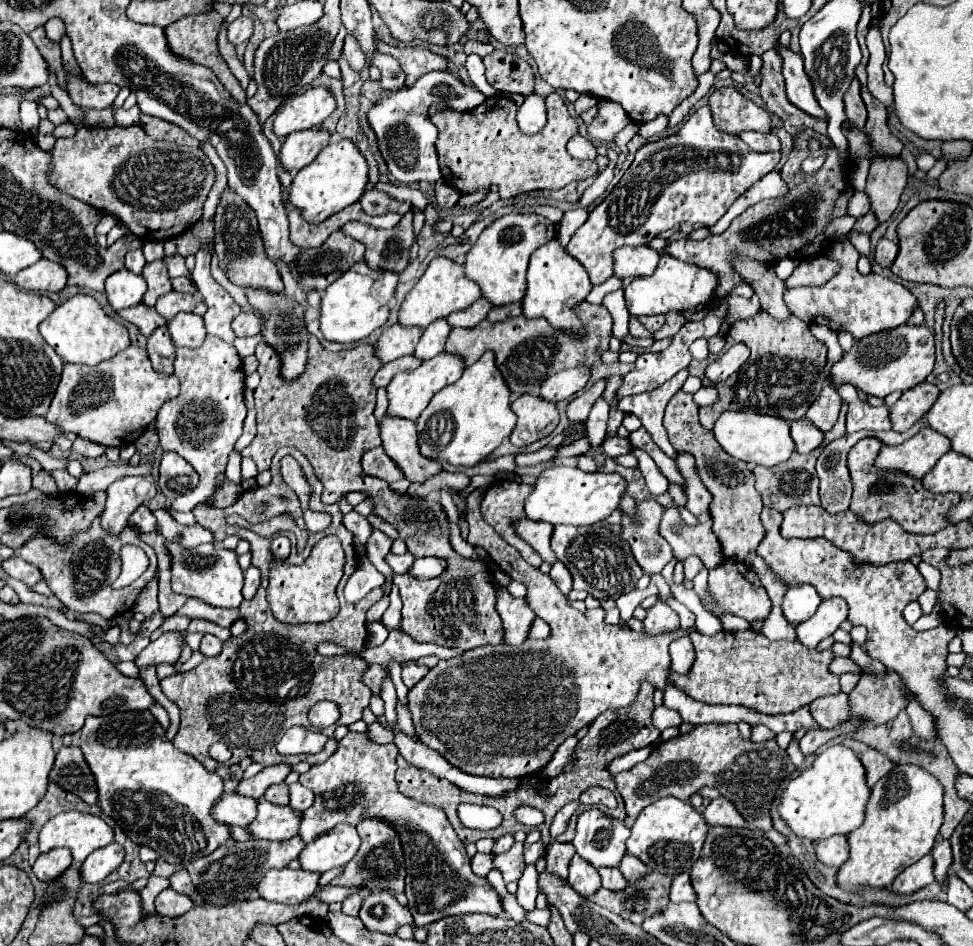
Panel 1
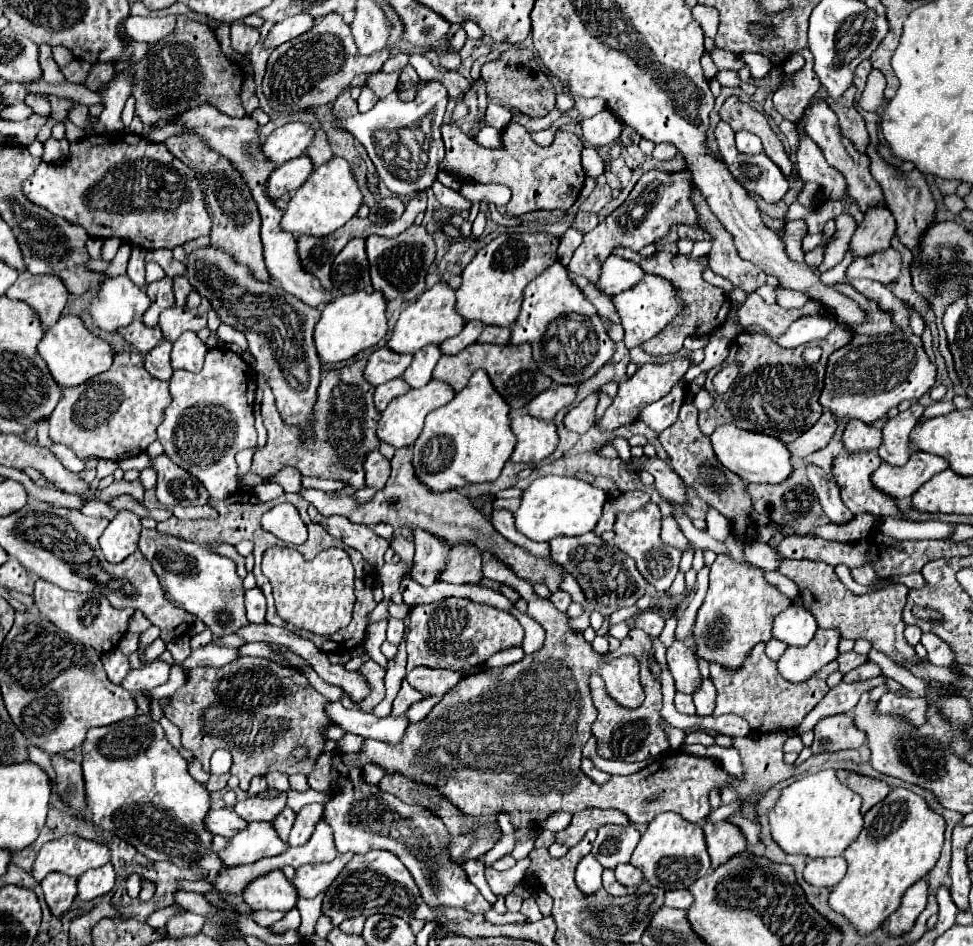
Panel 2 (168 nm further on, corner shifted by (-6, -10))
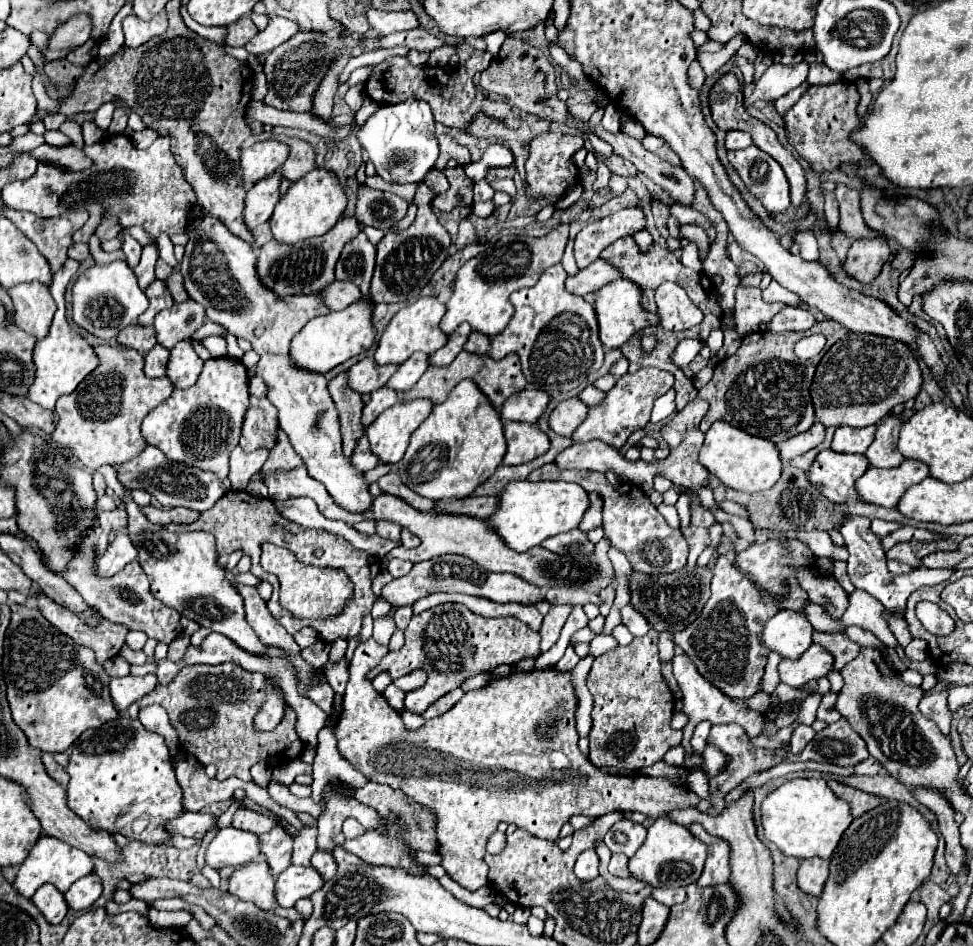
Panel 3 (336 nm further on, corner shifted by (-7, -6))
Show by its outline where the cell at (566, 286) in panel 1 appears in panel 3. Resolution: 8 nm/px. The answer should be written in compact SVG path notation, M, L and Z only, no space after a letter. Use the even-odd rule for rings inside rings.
M557 264L545 270L535 286L513 292L509 300L515 306L515 314L507 328L491 338L489 350L489 356L497 360L509 352L517 352L527 382L551 396L577 388L589 374L603 366L605 356L595 308L587 304L583 296L571 294L565 288L565 280L567 272Z

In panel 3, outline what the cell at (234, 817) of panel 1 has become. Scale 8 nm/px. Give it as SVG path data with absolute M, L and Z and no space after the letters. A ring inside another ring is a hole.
M185 812L181 814L181 818L169 822L169 830L201 840L207 832L217 830L217 820L219 816L209 812Z

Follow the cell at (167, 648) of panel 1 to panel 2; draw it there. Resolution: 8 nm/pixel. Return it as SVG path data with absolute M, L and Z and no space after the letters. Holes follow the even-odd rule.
M162 660L150 662L150 666L142 666L138 670L132 670L122 680L122 686L128 692L150 692L152 688L164 684L168 680L170 666Z

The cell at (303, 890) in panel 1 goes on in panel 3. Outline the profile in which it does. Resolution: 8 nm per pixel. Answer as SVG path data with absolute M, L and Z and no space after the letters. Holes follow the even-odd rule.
M263 858L253 860L247 866L235 870L229 878L227 890L241 900L253 902L261 910L273 910L277 906L275 876L271 874L269 864Z

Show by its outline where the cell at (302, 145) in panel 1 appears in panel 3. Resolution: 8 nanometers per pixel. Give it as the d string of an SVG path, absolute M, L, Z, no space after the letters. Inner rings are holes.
M281 172L271 174L269 178L263 178L261 182L255 182L247 190L245 198L245 222L251 230L255 230L259 224L271 218L275 204L279 202L279 186L283 182Z

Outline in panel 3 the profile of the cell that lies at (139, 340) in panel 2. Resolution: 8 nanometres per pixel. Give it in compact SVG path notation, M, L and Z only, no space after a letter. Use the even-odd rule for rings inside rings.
M139 324L127 326L125 330L119 332L119 344L127 346L127 348L133 348L139 354L145 354L145 352L149 352L157 344L155 330L139 326Z

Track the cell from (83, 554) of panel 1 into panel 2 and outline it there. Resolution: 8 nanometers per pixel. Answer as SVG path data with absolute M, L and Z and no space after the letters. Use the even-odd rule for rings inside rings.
M42 578L36 580L34 606L54 626L58 626L60 630L68 632L74 640L78 640L78 642L82 642L86 646L92 646L98 654L106 654L106 652L110 652L110 650L114 650L118 646L122 634L126 632L128 618L134 614L132 608L124 608L124 610L112 608L102 594L68 592L68 590L62 590L62 588L58 588L58 586L42 580Z

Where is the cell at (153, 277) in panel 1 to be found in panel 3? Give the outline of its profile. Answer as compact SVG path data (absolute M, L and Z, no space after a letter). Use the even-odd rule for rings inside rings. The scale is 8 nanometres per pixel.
M153 280L153 282L147 286L145 294L147 294L147 298L149 298L149 308L145 310L145 314L141 314L139 324L141 324L141 326L151 326L153 320L155 320L155 316L157 316L161 310L173 306L173 298L171 298L171 292L169 292L169 288L167 288L167 284L165 284L163 280Z

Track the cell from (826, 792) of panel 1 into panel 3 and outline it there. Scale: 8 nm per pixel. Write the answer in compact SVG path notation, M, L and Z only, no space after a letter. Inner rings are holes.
M795 778L773 790L761 804L761 822L765 838L785 856L829 858L841 840L841 834L853 822L849 802L835 796L825 778Z

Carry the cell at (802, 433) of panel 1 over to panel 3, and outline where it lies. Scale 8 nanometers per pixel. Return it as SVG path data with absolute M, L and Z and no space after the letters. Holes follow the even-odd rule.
M851 514L845 518L845 522L841 524L839 532L845 538L845 546L849 550L849 560L847 560L847 572L849 578L853 582L855 588L863 588L865 592L869 592L871 596L875 596L887 610L905 610L905 602L909 598L909 594L913 590L917 590L919 586L933 586L933 584L941 584L945 580L949 580L953 576L953 568L937 568L937 570L929 570L929 568L917 568L910 574L904 576L893 576L887 570L885 564L885 550L881 546L881 538L877 534L871 532L871 520Z

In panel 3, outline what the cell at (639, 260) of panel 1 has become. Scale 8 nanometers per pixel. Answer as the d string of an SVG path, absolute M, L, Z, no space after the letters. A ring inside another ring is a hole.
M599 258L591 266L583 268L575 278L567 278L567 290L573 294L587 294L587 292L597 292L601 286L607 286L613 280L619 280L621 268L613 266L609 260Z

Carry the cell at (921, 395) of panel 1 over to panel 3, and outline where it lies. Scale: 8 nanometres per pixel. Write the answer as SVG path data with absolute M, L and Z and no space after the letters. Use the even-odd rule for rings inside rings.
M887 416L885 420L879 422L875 440L865 452L871 466L895 468L905 460L905 456L901 456L897 450L897 436L901 426L903 426L903 420L897 416Z

